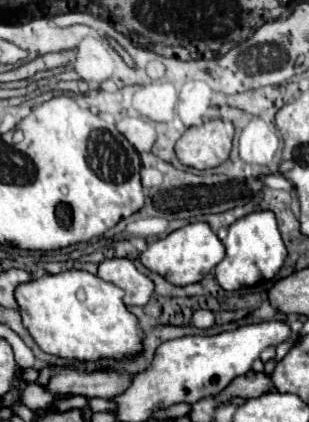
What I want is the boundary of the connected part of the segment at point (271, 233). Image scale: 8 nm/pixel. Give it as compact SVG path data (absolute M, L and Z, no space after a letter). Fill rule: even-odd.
M254 211L238 219L228 227L228 237L222 243L226 247L226 257L216 265L214 273L216 273L216 281L226 291L250 287L260 281L272 279L280 271L288 255L272 211Z

